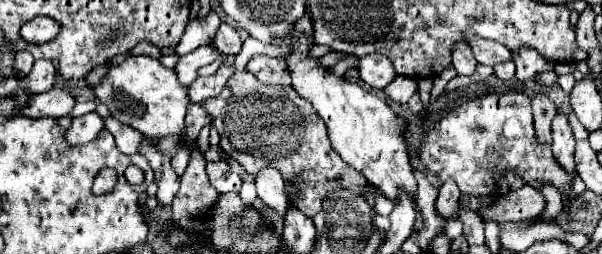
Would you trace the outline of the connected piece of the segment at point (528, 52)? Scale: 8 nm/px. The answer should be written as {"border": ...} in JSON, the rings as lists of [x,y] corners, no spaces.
{"border":[[[523,46],[517,52],[513,52],[513,62],[515,62],[516,67],[515,77],[519,82],[525,82],[525,80],[529,80],[535,74],[541,74],[545,70],[553,70],[553,66],[555,66],[551,60],[541,56],[531,46]]]}

